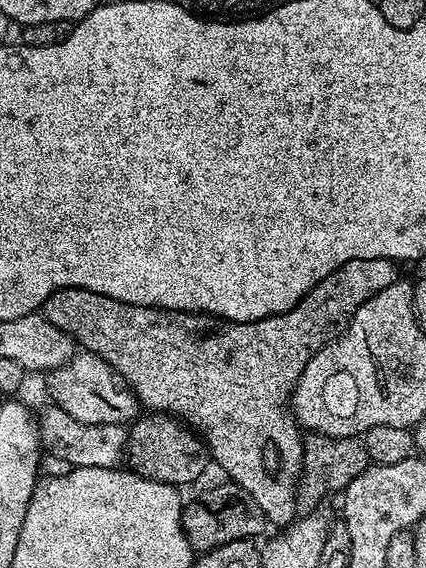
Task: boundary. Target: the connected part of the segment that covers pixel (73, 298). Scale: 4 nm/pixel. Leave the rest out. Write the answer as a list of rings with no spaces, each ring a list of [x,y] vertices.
[[[355,259],[346,265],[342,265],[334,273],[330,273],[330,277],[318,281],[318,285],[314,285],[314,289],[310,289],[310,293],[306,293],[306,297],[302,297],[302,301],[298,301],[298,305],[294,305],[294,309],[290,309],[281,315],[266,317],[249,323],[229,323],[211,315],[186,311],[167,311],[161,307],[147,307],[146,305],[130,305],[118,301],[114,297],[106,297],[102,293],[94,293],[90,289],[82,289],[81,287],[63,287],[54,293],[50,293],[50,297],[46,297],[44,302],[42,314],[46,317],[46,321],[50,321],[50,325],[58,325],[58,329],[62,329],[71,339],[75,339],[83,350],[94,353],[98,357],[102,357],[102,361],[109,363],[116,370],[117,375],[128,384],[130,390],[136,395],[141,408],[152,413],[171,415],[183,421],[189,428],[199,432],[207,446],[211,462],[213,464],[217,463],[228,474],[225,476],[231,482],[237,483],[246,493],[250,493],[254,505],[258,505],[258,509],[262,509],[265,520],[269,524],[280,523],[279,525],[287,525],[298,515],[296,510],[296,487],[300,483],[300,470],[304,460],[304,445],[306,442],[305,436],[302,434],[302,428],[296,421],[296,416],[288,408],[292,391],[296,387],[296,382],[300,379],[300,374],[306,369],[310,357],[314,357],[314,353],[318,353],[318,349],[322,349],[331,339],[344,332],[348,328],[348,322],[354,317],[354,313],[358,313],[358,309],[362,305],[366,305],[366,301],[370,301],[370,297],[374,297],[374,293],[382,293],[382,289],[386,289],[386,285],[394,285],[394,281],[398,277],[396,267],[397,264],[390,259]]]

